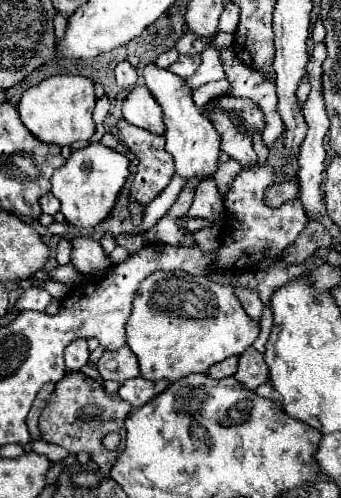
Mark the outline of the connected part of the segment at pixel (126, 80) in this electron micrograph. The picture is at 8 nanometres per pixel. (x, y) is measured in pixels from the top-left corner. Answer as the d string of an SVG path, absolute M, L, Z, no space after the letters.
M120 62L114 68L114 74L116 74L116 84L120 88L132 88L138 80L138 72L134 66L130 66L130 62Z

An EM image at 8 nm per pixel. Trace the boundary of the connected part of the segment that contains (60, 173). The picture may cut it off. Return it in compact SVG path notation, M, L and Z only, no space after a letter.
M92 142L84 148L72 150L66 164L62 164L52 176L52 194L62 204L62 214L68 222L80 228L92 228L110 216L116 206L118 192L122 190L128 176L128 158L120 152Z

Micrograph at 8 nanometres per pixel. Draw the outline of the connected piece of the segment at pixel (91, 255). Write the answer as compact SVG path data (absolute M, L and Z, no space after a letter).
M74 238L72 240L72 262L82 274L92 274L92 272L106 272L110 268L110 258L104 254L100 242L92 238Z

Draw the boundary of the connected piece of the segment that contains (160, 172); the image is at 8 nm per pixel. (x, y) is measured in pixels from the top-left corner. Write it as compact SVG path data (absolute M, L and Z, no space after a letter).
M124 118L118 120L118 138L138 156L140 160L140 166L138 166L138 172L134 176L134 182L132 182L132 188L130 188L130 196L140 202L142 206L148 206L164 188L166 184L170 182L170 178L174 176L174 160L172 156L164 150L164 140L162 140L162 134L154 134L150 130L142 130L130 122L126 122Z

